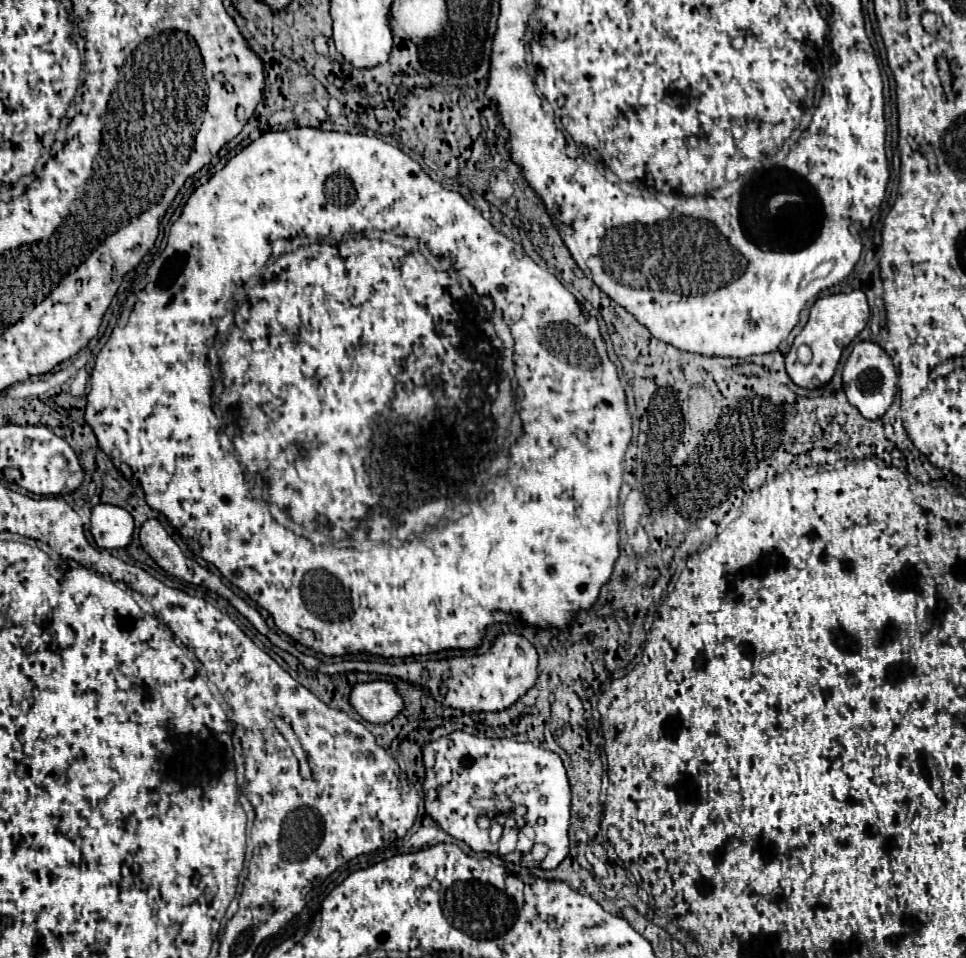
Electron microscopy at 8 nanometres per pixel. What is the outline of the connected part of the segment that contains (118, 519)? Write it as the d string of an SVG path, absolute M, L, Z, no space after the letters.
M96 505L92 509L90 533L98 547L102 549L120 549L132 541L134 521L128 511L116 505Z

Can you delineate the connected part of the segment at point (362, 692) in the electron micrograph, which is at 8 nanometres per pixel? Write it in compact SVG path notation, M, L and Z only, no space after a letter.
M388 681L358 683L350 693L356 713L368 723L388 723L402 711L402 699Z

